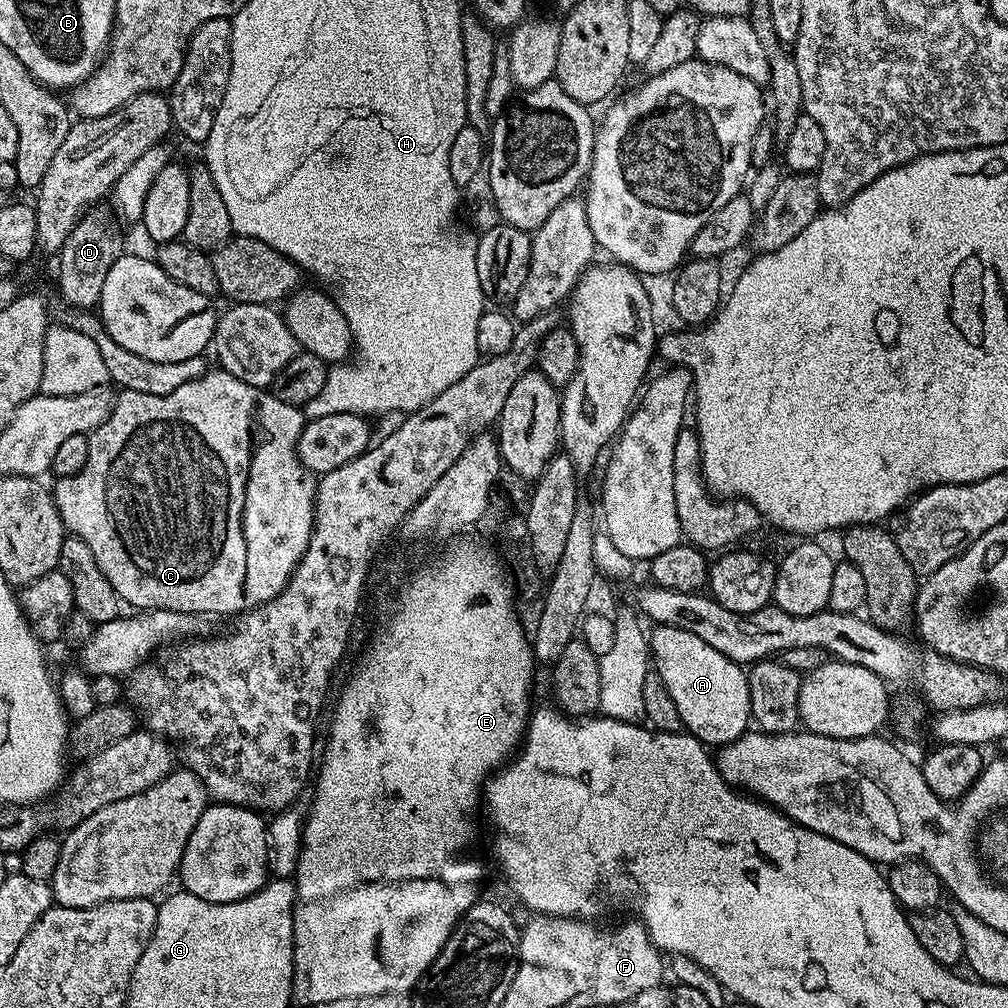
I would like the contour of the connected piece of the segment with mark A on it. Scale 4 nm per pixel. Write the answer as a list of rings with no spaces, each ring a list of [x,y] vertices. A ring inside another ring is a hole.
[[[655,625],[648,637],[651,667],[666,682],[666,690],[670,690],[670,698],[674,698],[674,706],[678,706],[678,714],[682,718],[687,735],[695,736],[705,746],[723,746],[734,742],[749,731],[752,720],[750,706],[750,686],[747,671],[734,663],[726,654],[718,654],[714,646],[702,642],[702,638],[690,634],[690,630],[678,630],[674,626]]]

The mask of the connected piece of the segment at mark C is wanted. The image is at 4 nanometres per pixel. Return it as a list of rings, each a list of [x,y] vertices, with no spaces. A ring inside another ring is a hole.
[[[208,370],[198,380],[190,380],[184,386],[179,386],[170,394],[142,394],[135,390],[121,391],[112,401],[112,413],[102,422],[102,426],[92,429],[89,457],[80,472],[72,476],[61,476],[55,481],[56,488],[51,489],[52,499],[56,502],[56,509],[62,518],[65,529],[71,535],[82,538],[90,551],[94,553],[94,562],[98,562],[98,570],[110,578],[116,593],[120,595],[125,605],[133,604],[136,610],[164,609],[166,611],[213,612],[216,616],[235,617],[242,612],[249,612],[252,608],[270,602],[288,585],[293,570],[298,566],[302,554],[312,536],[312,513],[314,511],[315,483],[310,479],[304,480],[306,470],[300,465],[296,453],[296,443],[302,434],[306,417],[297,405],[282,402],[273,396],[271,391],[260,390],[242,382],[242,378],[234,378],[234,374],[223,370]],[[257,437],[284,437],[288,441],[288,492],[280,488],[280,492],[272,492],[272,496],[264,496],[264,504],[276,504],[276,508],[284,508],[288,504],[288,556],[248,556],[244,552],[244,536],[240,536],[240,508],[244,508],[244,492],[226,492],[226,448],[234,444],[240,446],[242,440],[257,440]]]

